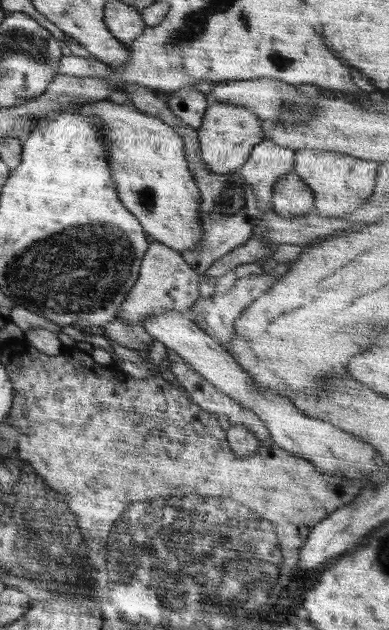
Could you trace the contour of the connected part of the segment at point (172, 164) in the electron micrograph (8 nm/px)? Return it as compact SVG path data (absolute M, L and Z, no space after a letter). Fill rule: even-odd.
M108 99L98 102L83 103L77 106L63 106L50 112L37 114L33 120L33 128L43 118L55 118L60 113L68 111L88 115L103 132L103 141L107 146L107 161L110 165L110 172L114 186L122 204L134 214L146 234L150 235L154 241L160 242L178 253L192 251L194 246L202 239L202 226L200 226L199 208L201 198L199 188L195 183L194 177L188 170L188 161L184 154L182 137L174 132L171 126L158 118L154 118L132 106L130 103L116 104Z

